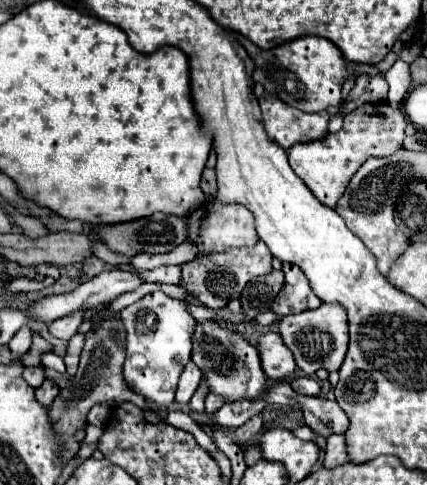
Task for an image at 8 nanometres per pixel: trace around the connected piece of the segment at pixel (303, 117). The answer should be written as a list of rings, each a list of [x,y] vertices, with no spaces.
[[[265,94],[259,98],[263,126],[267,136],[277,142],[281,148],[289,148],[293,144],[321,140],[329,134],[329,112],[299,112],[297,108],[285,104],[277,96]]]

